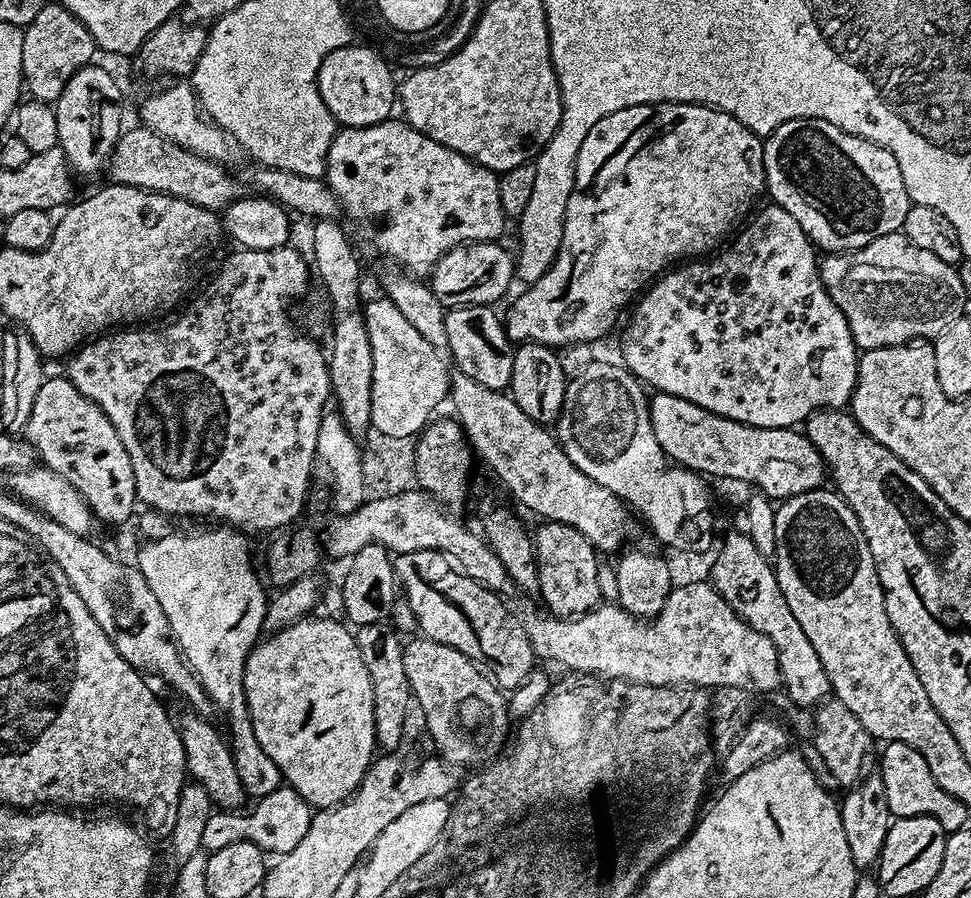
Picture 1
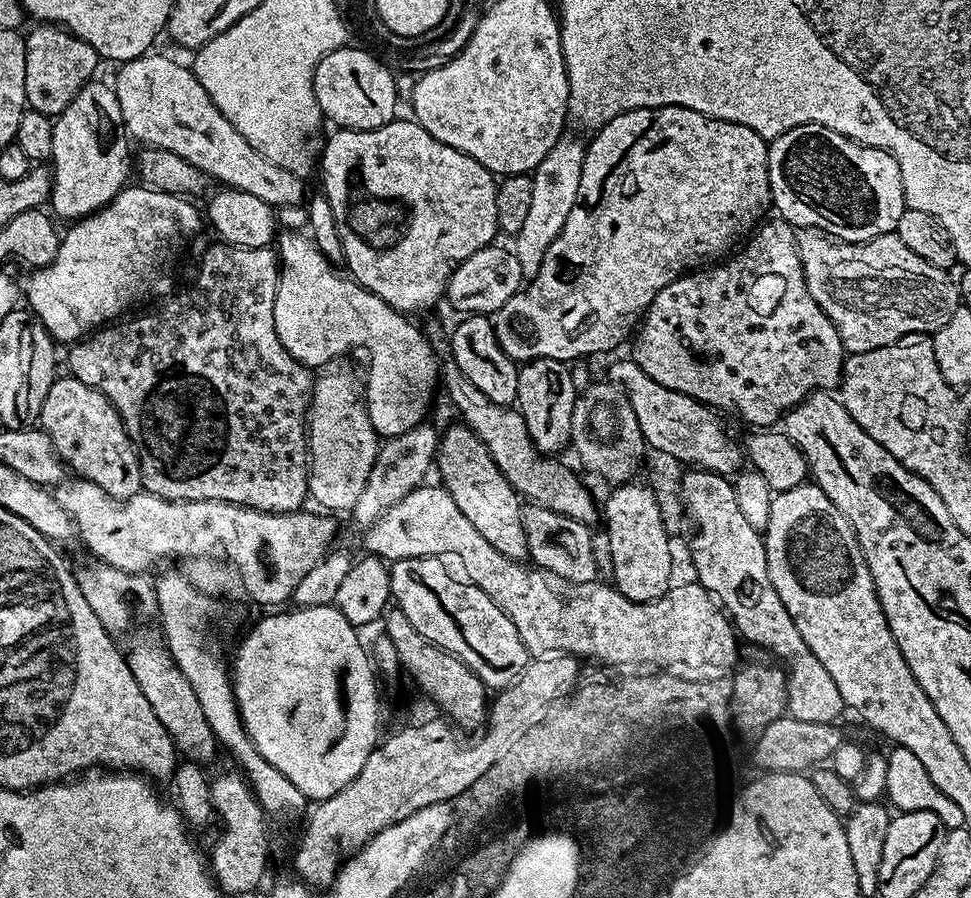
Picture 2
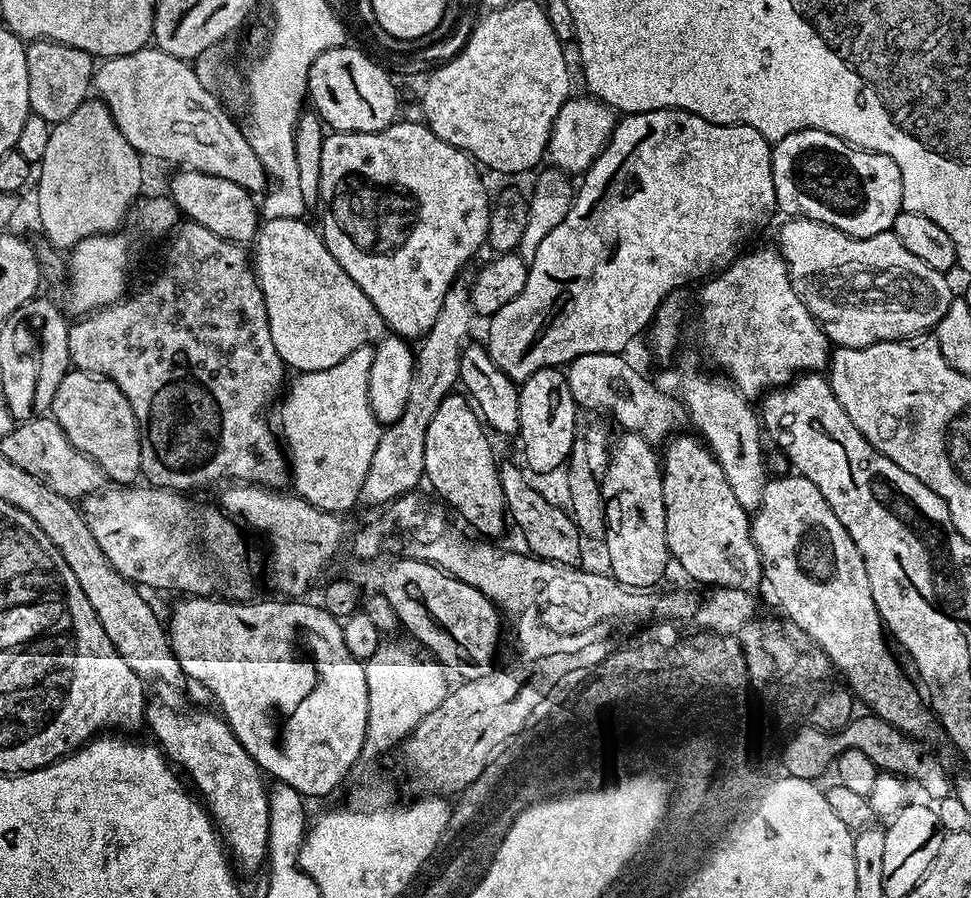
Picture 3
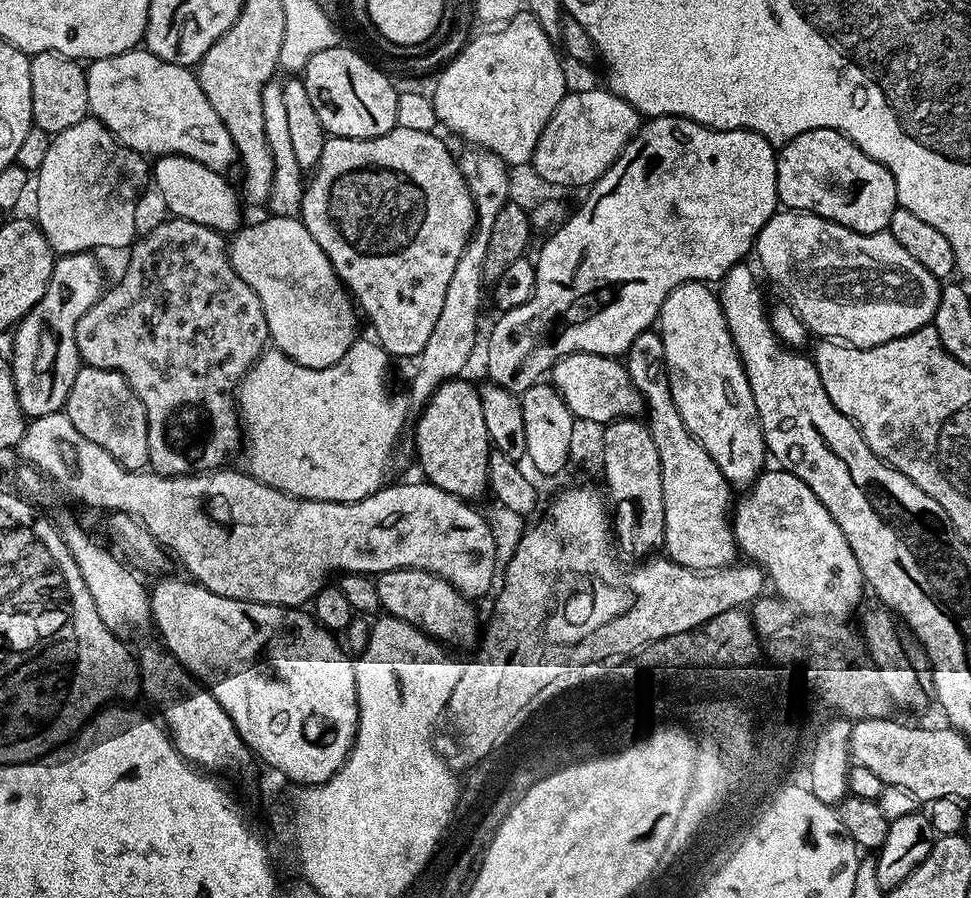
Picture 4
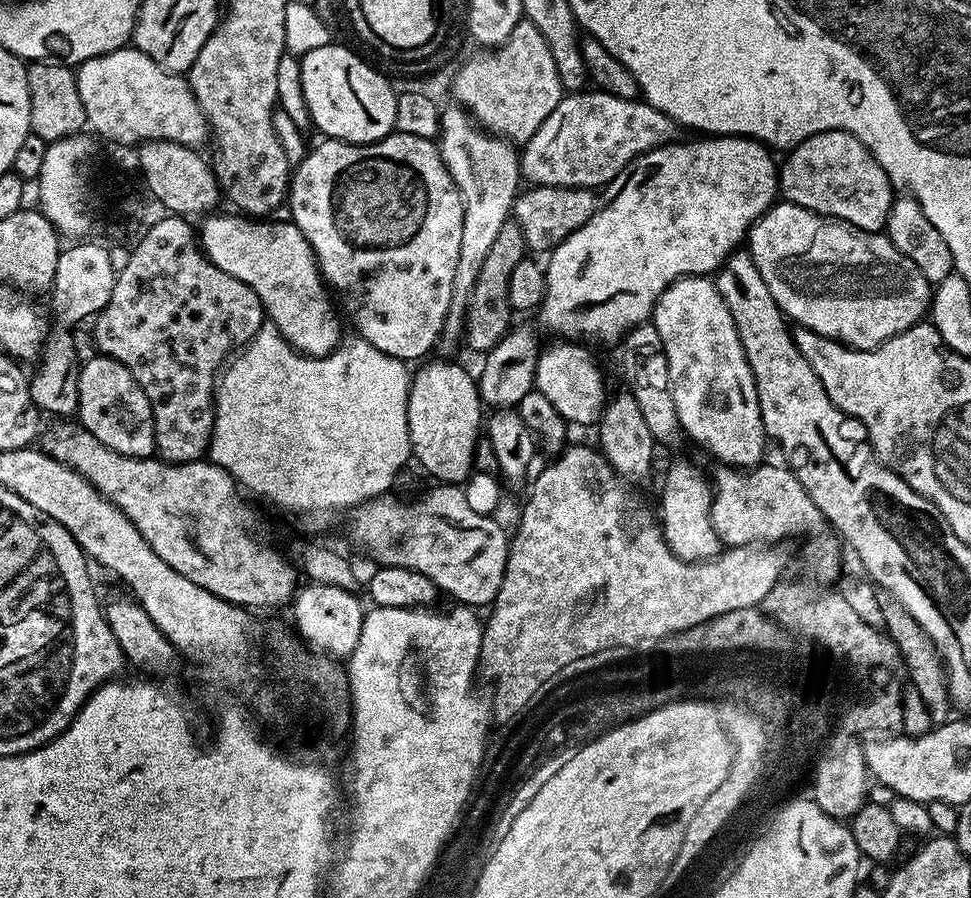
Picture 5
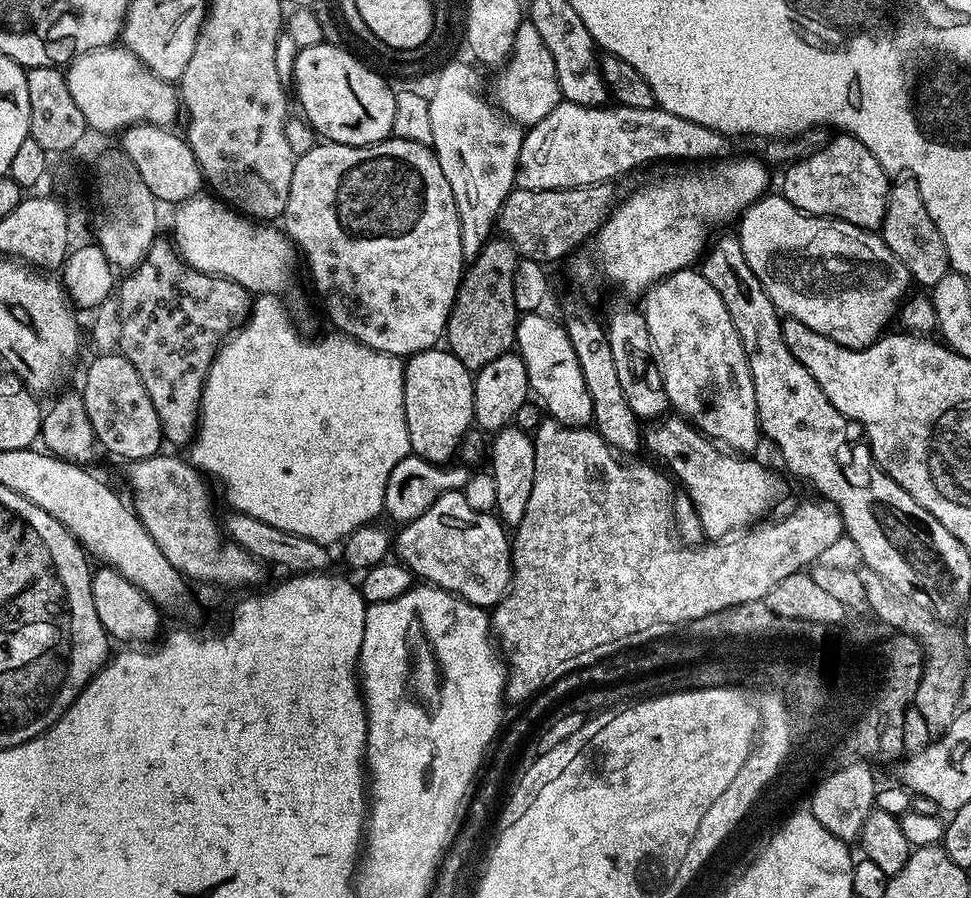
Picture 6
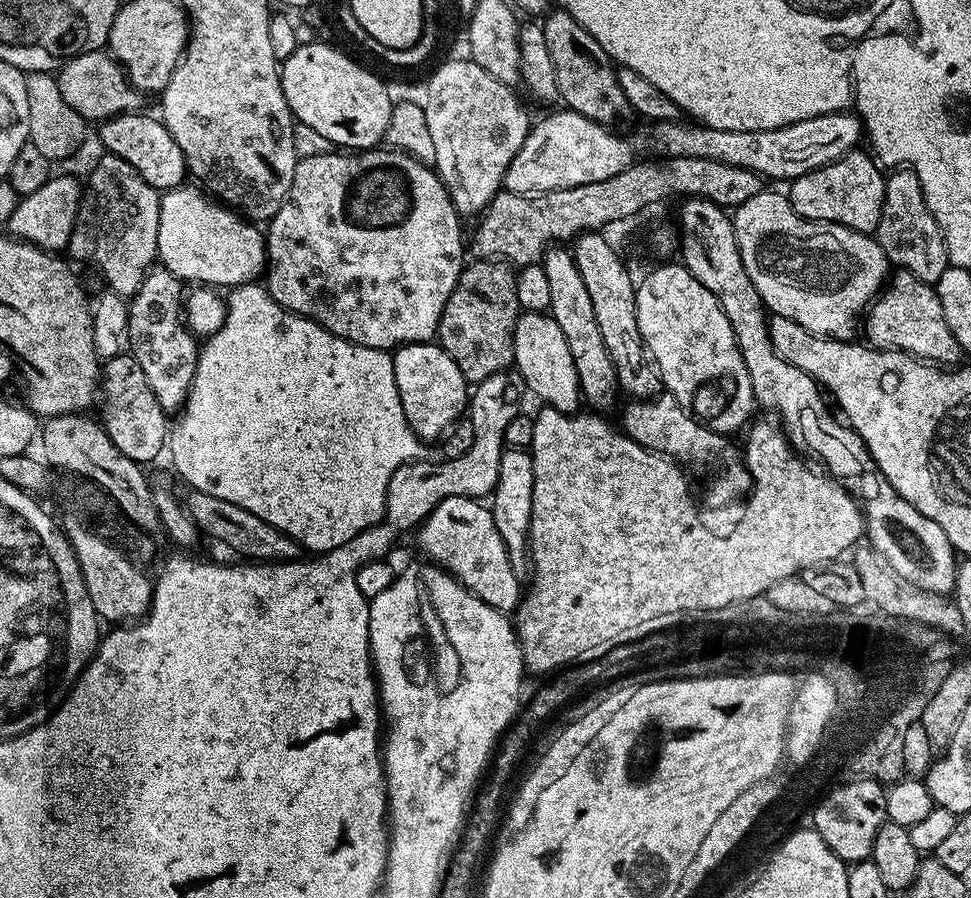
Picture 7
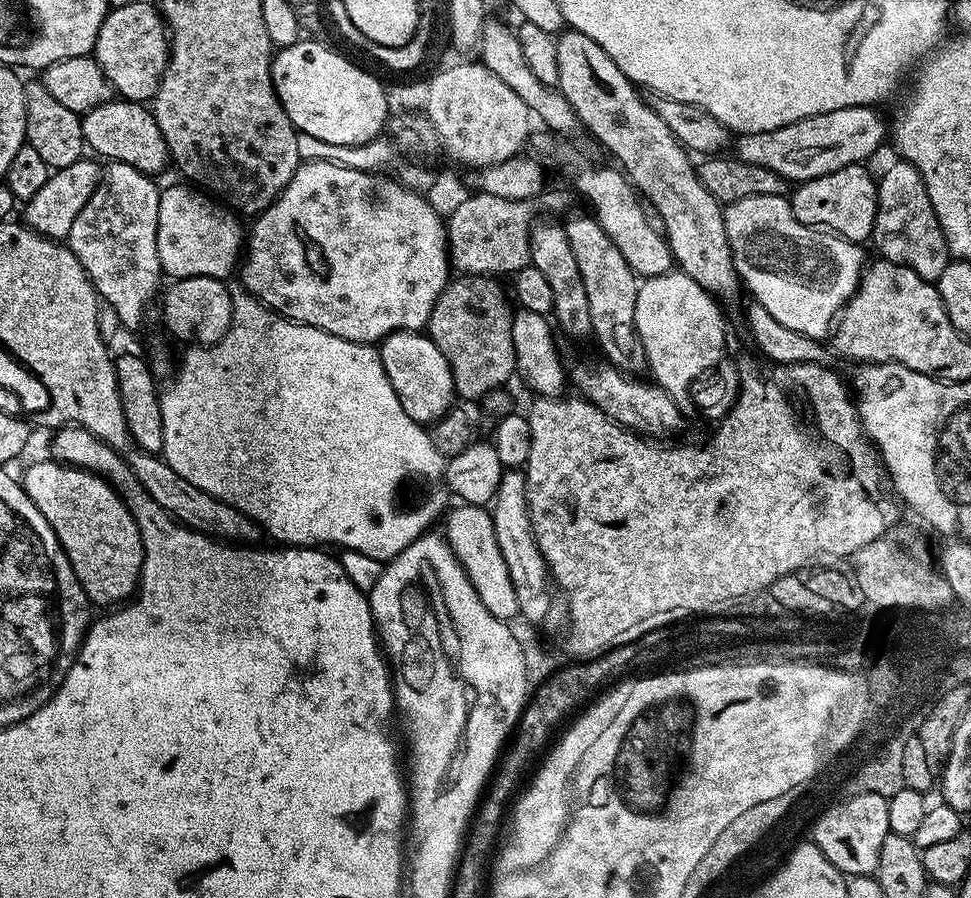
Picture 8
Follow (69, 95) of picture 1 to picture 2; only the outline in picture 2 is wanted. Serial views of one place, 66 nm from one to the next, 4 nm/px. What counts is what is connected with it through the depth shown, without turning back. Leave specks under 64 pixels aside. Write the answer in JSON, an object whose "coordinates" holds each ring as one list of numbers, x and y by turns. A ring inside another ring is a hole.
{"coordinates":[[91,80,85,83,66,110,53,121,54,139,50,161,53,180,49,203,51,211,59,219,77,220,99,211,129,183,128,178,130,174,132,175,132,153,130,154,128,148,130,140,124,126,117,94,109,83,107,85,98,81]]}

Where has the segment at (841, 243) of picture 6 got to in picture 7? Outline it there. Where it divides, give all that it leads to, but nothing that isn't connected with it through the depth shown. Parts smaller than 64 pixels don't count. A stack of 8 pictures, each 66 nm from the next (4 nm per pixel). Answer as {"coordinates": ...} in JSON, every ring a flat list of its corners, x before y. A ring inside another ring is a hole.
{"coordinates":[[771,190,754,194,754,198,737,206,732,216,732,225,738,250,742,254,742,266,746,266,746,274,750,274,754,290,758,290,765,309,772,316,790,318,798,322,798,326,806,326,806,330,815,336,847,341,855,337,852,335,858,332,862,313,880,295,890,276,888,259,875,235,856,232,844,224,808,220,794,211,783,191]]}

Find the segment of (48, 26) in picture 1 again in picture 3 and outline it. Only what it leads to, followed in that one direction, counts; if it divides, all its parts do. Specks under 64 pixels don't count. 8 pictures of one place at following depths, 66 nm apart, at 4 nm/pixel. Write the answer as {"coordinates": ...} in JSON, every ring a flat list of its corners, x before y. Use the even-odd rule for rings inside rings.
{"coordinates":[[33,40,27,45,26,74,30,82,30,112,51,125,69,118,89,99,94,84,94,57,88,52,53,40]]}

